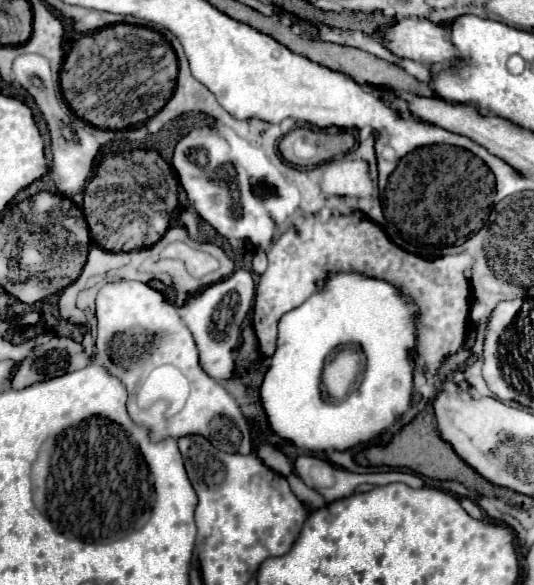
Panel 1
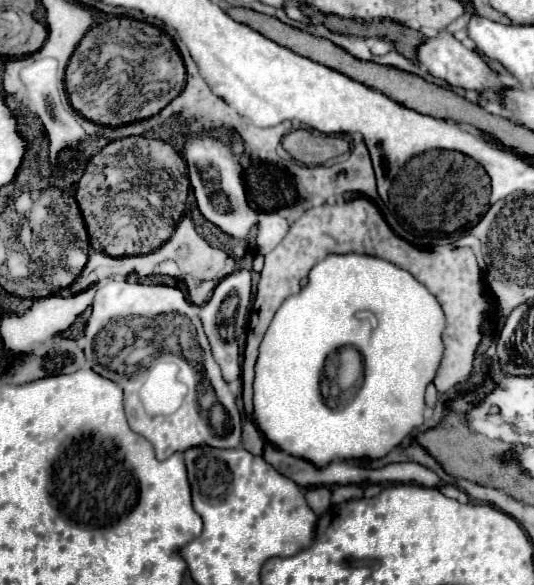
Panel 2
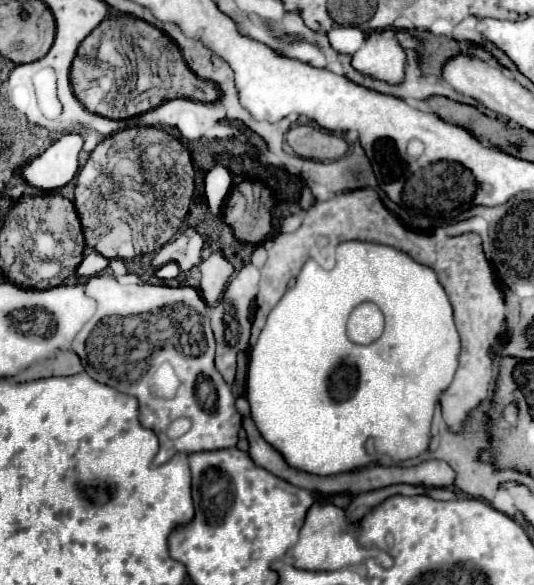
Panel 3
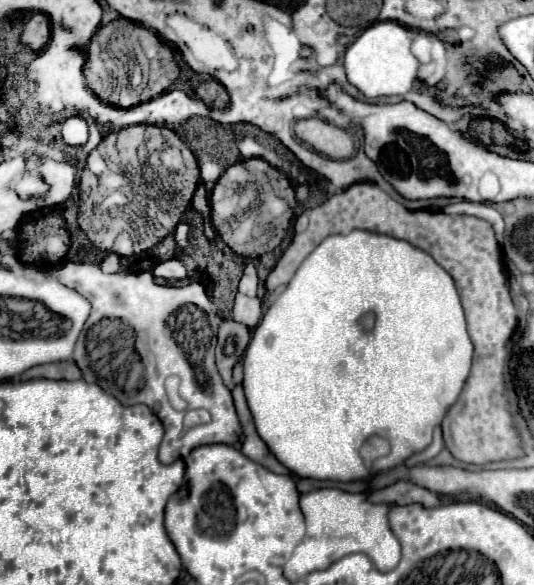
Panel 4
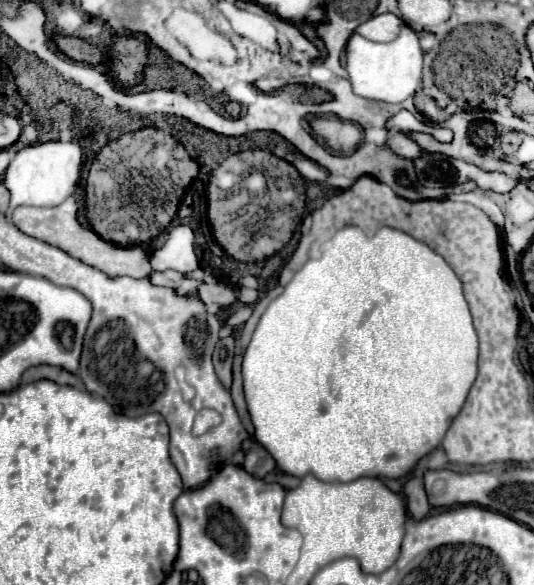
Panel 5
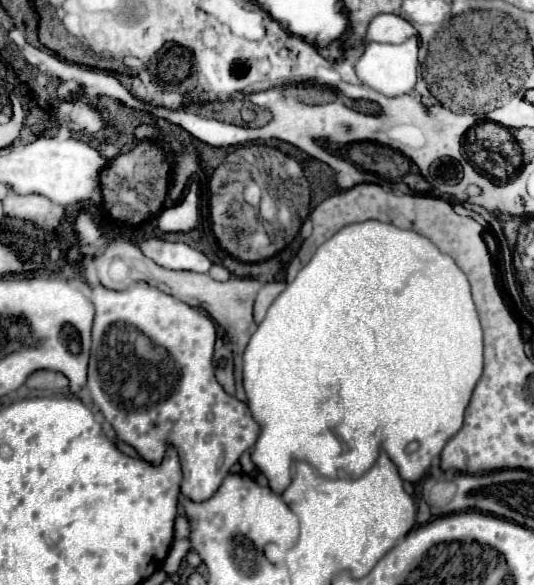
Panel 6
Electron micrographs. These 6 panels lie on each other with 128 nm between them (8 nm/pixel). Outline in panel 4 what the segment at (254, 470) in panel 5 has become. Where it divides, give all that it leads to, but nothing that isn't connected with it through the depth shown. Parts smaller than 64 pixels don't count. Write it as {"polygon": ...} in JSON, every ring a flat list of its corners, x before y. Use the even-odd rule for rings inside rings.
{"polygon":[[234,386,232,388,232,396,234,396,234,404,236,404,236,412,238,412,238,418,240,418,240,424,242,424,242,430,244,430,244,444,242,444,242,452,244,456,248,456,250,460,262,464,264,468,268,468,270,472,276,472,276,474,290,474,288,468,284,468,276,456,272,456,272,452,268,452,268,446,262,442,262,438,258,436,256,428,254,428,254,422,252,422,252,416,250,416,250,410,246,406,246,398,244,398,244,390,242,386]]}

